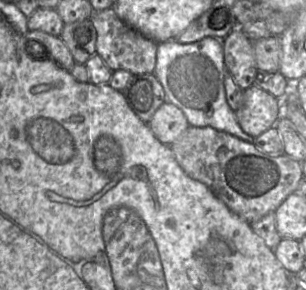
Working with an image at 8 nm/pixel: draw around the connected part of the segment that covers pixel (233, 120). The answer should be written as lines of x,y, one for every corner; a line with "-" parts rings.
205,37
193,43
168,40
158,44
154,75
162,84
166,102
179,107
191,126
210,126
254,144
254,137
240,127
236,113
226,99
225,77
228,70
224,62
222,41

